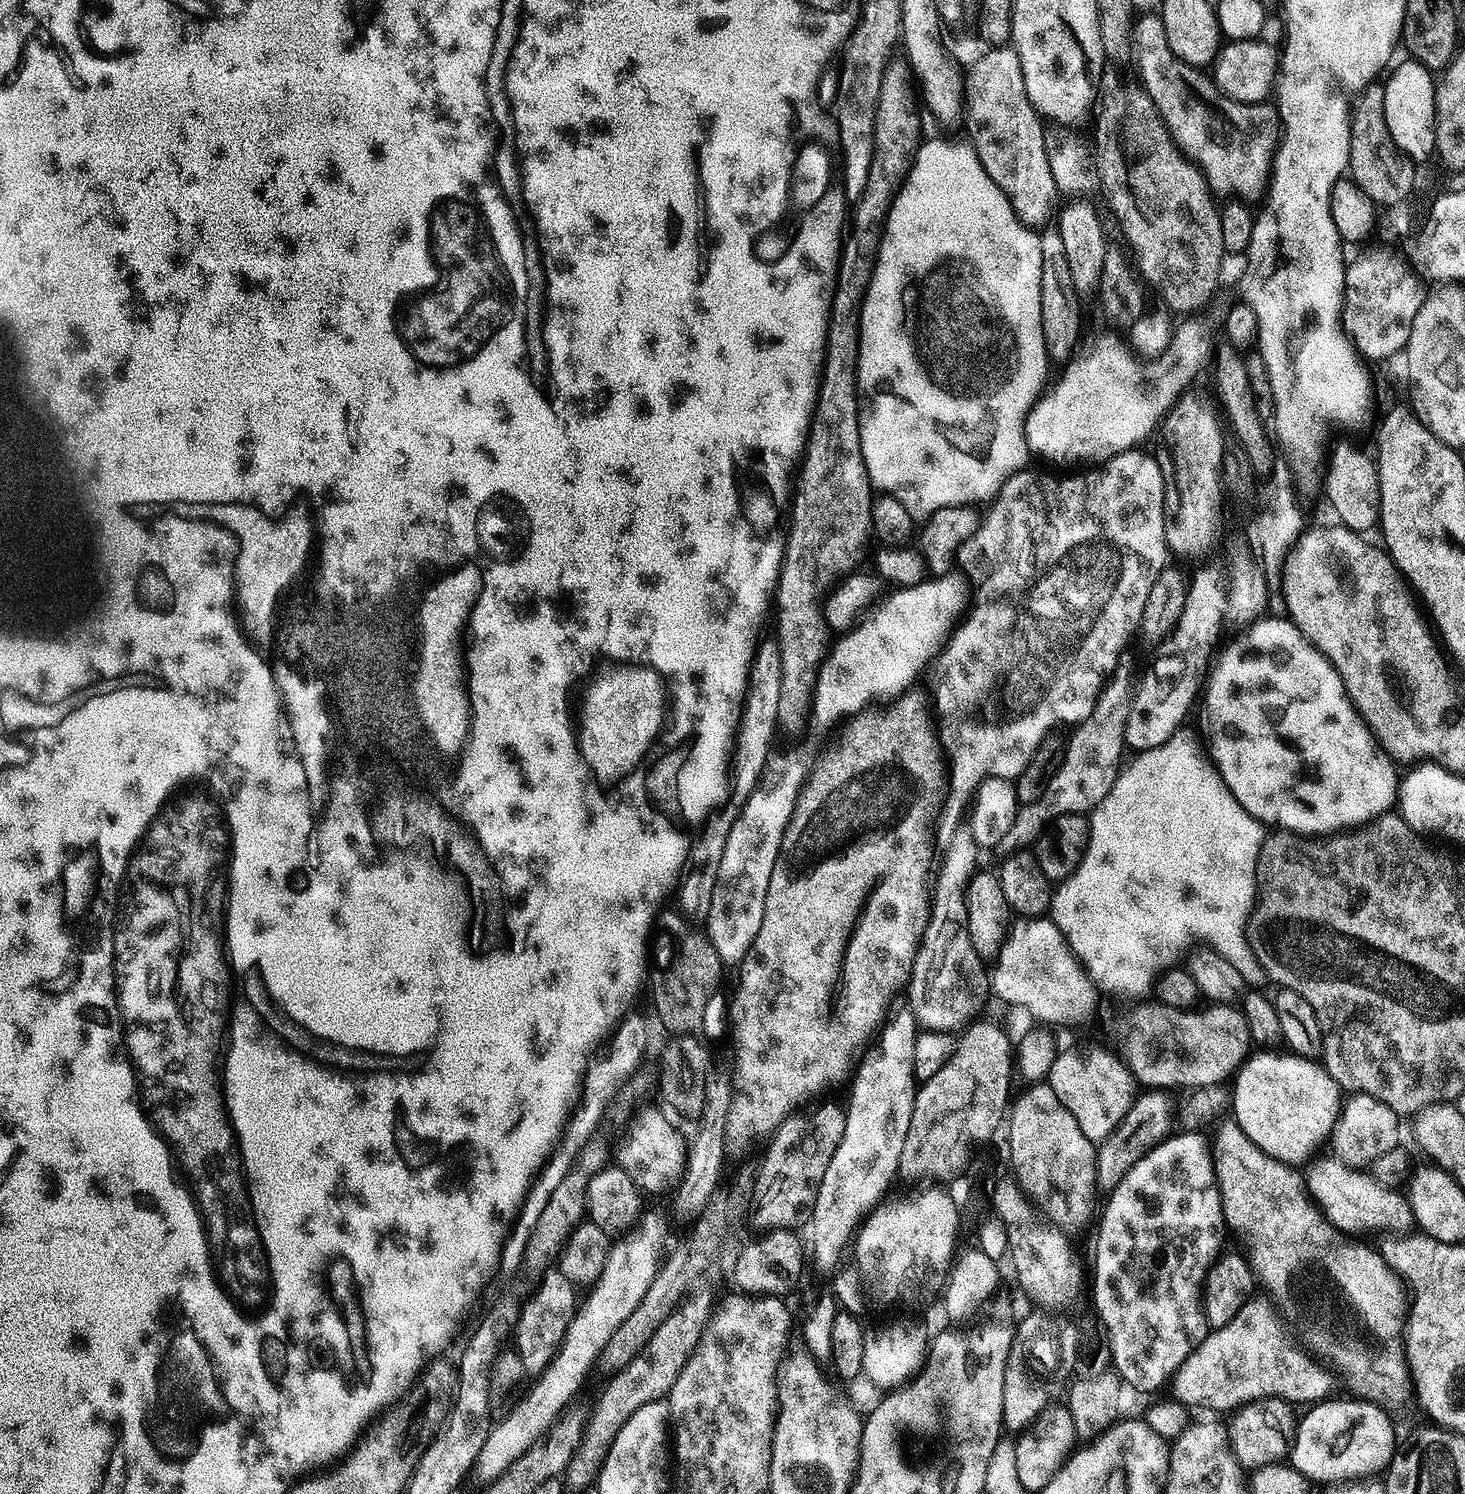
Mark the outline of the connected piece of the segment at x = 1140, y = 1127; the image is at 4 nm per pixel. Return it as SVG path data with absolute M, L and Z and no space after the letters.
M1144 1090L1132 1101L1126 1118L1105 1140L1099 1141L1096 1150L1096 1186L1101 1193L1111 1194L1122 1178L1145 1154L1160 1144L1174 1128L1174 1100L1164 1090Z

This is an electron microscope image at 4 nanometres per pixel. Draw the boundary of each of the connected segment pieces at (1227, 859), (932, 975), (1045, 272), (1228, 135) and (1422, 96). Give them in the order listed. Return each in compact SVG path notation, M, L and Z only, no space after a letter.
M1176 731L1168 741L1162 743L1160 748L1136 752L1132 756L1133 760L1129 764L1127 761L1117 771L1116 781L1110 794L1106 794L1106 798L1102 798L1100 805L1093 808L1090 813L1088 845L1084 855L1080 857L1078 870L1074 870L1070 874L1070 878L1059 881L1052 893L1050 918L1056 923L1060 933L1064 935L1064 941L1068 943L1068 948L1079 960L1081 969L1088 973L1093 984L1101 993L1113 992L1116 996L1136 996L1132 998L1147 997L1153 991L1160 973L1168 971L1179 961L1176 959L1179 958L1180 951L1182 951L1182 956L1185 951L1184 943L1191 936L1197 936L1200 939L1197 941L1203 942L1218 954L1222 954L1222 958L1226 958L1226 962L1230 962L1230 966L1234 966L1234 970L1238 970L1245 985L1259 985L1256 983L1264 976L1262 966L1254 958L1254 952L1250 950L1244 931L1248 928L1248 915L1252 913L1252 905L1256 903L1256 863L1266 835L1266 828L1241 806L1238 798L1234 798L1234 794L1230 794L1226 782L1220 777L1220 771L1202 751L1202 744L1197 733L1192 732Z
M960 836L960 840L952 844L952 852L943 852L942 858L948 864L939 861L938 870L944 877L935 877L930 915L912 962L910 985L906 990L912 998L910 1010L916 1015L917 1025L930 1032L955 1033L963 1029L983 1013L980 1011L984 1003L990 1000L990 976L985 961L970 942L964 897L968 879L978 870L976 855L978 849L972 836Z
M1045 227L1039 233L1042 246L1042 328L1044 341L1048 346L1048 355L1053 361L1067 362L1082 338L1080 332L1081 293L1076 291L1074 277L1070 274L1070 262L1066 262L1066 249L1062 246L1062 234L1059 227Z
M1155 11L1145 16L1137 15L1132 26L1132 56L1136 60L1136 68L1140 71L1139 83L1148 97L1154 102L1168 132L1176 140L1176 144L1204 173L1208 180L1208 187L1213 193L1228 192L1233 197L1241 198L1246 202L1259 201L1265 195L1270 179L1272 157L1278 143L1278 117L1276 109L1271 103L1243 104L1234 102L1217 90L1216 85L1201 69L1192 64L1182 62L1170 50L1166 42L1166 29L1162 27L1162 18Z
M1404 58L1404 61L1393 67L1387 73L1388 80L1383 81L1386 90L1386 130L1390 130L1390 138L1394 138L1394 146L1409 160L1421 162L1420 160L1432 160L1436 151L1436 107L1434 98L1436 97L1436 80L1433 69L1419 64L1417 60Z

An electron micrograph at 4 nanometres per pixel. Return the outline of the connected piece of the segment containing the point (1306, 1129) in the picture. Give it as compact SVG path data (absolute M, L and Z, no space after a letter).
M1256 1050L1236 1069L1230 1084L1230 1112L1236 1125L1261 1148L1267 1156L1289 1166L1300 1166L1313 1155L1312 1151L1332 1135L1332 1128L1340 1117L1342 1089L1330 1078L1323 1063L1306 1056L1297 1056L1291 1050Z

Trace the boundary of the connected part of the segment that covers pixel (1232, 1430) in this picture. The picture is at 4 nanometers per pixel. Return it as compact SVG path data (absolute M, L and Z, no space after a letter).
M1266 1396L1262 1400L1252 1400L1248 1404L1244 1404L1241 1408L1235 1409L1231 1413L1230 1419L1227 1421L1228 1444L1232 1448L1232 1456L1240 1463L1241 1469L1255 1470L1262 1466L1270 1466L1271 1464L1279 1464L1289 1455L1292 1447L1292 1438L1296 1435L1296 1426L1298 1416L1293 1405L1286 1400L1280 1400L1277 1396Z

